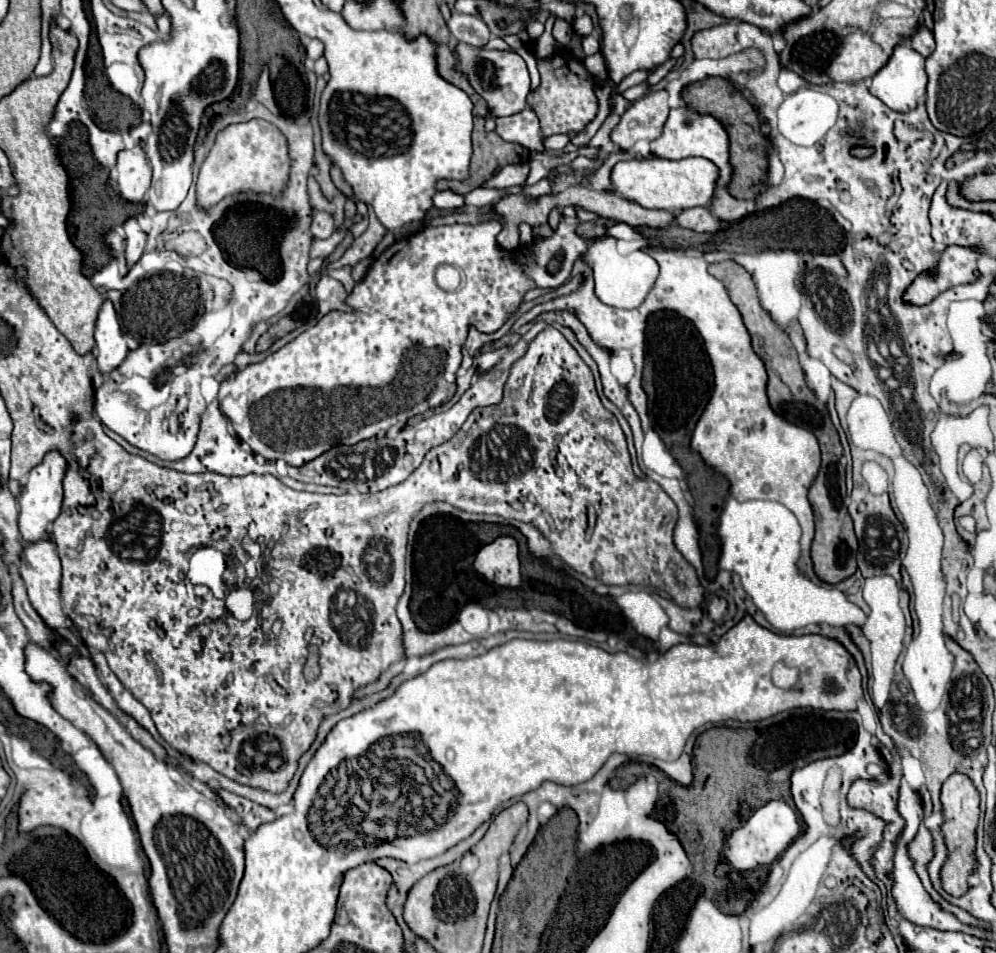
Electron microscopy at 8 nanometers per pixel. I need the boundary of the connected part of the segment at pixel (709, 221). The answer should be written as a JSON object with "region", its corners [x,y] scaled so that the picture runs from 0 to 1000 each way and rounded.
{"region":[[[697,217],[697,219],[683,221],[679,226],[679,236],[697,240],[701,244],[719,244],[725,240],[727,234],[723,230],[717,230],[717,226],[713,226],[711,217]]]}

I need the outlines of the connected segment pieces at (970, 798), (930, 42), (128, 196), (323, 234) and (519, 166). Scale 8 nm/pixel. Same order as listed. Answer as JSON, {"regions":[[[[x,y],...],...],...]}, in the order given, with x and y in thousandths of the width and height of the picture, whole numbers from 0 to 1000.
{"regions":[[[[966,811],[954,813],[946,824],[946,847],[948,847],[946,872],[954,891],[954,899],[946,910],[946,929],[950,937],[964,941],[970,937],[970,931],[974,931],[972,929],[974,914],[982,910],[978,893],[980,893],[980,866],[984,859],[984,832],[978,826],[976,817],[970,817],[970,813]]],[[[924,24],[922,35],[918,35],[918,37],[914,39],[912,47],[930,62],[930,60],[934,60],[934,58],[938,56],[938,37],[928,28],[928,24]]],[[[141,152],[118,161],[118,200],[127,211],[145,211],[151,196],[151,171]]],[[[317,221],[315,224],[315,230],[313,230],[313,236],[311,236],[311,244],[317,249],[317,251],[327,251],[335,244],[335,232],[333,232],[333,226],[327,224],[327,221]]],[[[518,171],[518,173],[508,173],[498,186],[486,192],[486,196],[494,198],[512,198],[516,194],[524,194],[532,182],[530,171]]]]}

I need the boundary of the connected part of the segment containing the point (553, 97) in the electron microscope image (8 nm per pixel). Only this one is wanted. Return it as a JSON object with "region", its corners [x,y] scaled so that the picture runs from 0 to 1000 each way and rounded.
{"region":[[[556,58],[548,64],[540,64],[540,72],[542,72],[544,89],[538,98],[530,100],[530,110],[542,123],[544,142],[552,144],[556,140],[584,137],[600,116],[600,108],[596,100],[596,83],[586,70],[586,66],[568,58]]]}

